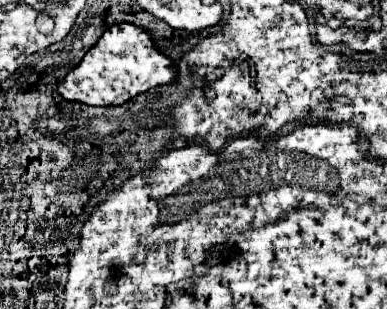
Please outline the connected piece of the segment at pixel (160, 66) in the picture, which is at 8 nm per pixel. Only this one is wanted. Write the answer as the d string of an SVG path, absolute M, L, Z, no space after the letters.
M120 23L104 31L98 43L84 55L80 65L74 67L58 83L58 93L66 101L78 101L84 105L122 105L132 97L146 93L152 87L174 83L176 75L176 63L158 51L146 29L130 23Z

